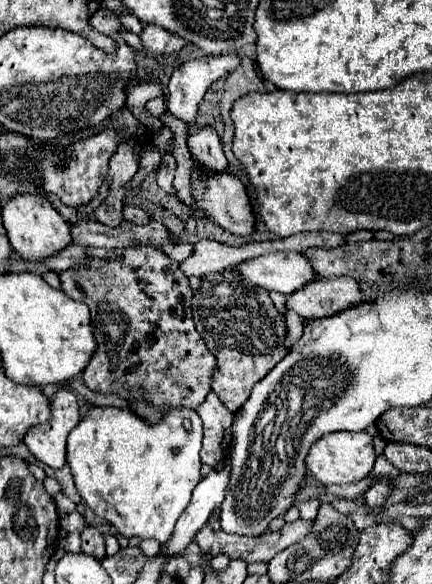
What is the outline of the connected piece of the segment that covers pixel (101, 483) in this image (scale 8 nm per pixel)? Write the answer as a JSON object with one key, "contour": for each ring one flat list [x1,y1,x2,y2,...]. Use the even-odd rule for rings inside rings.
{"contour":[[90,407,82,425,74,427,68,437,68,465,74,475,74,485,82,501,104,521,108,521,126,539,156,539,166,543,172,535,174,523,188,507,194,487,200,481,200,445,202,445,202,419,196,411,172,409,158,425,138,421,126,409,116,407],[184,419,190,419,192,429,184,429]]}

